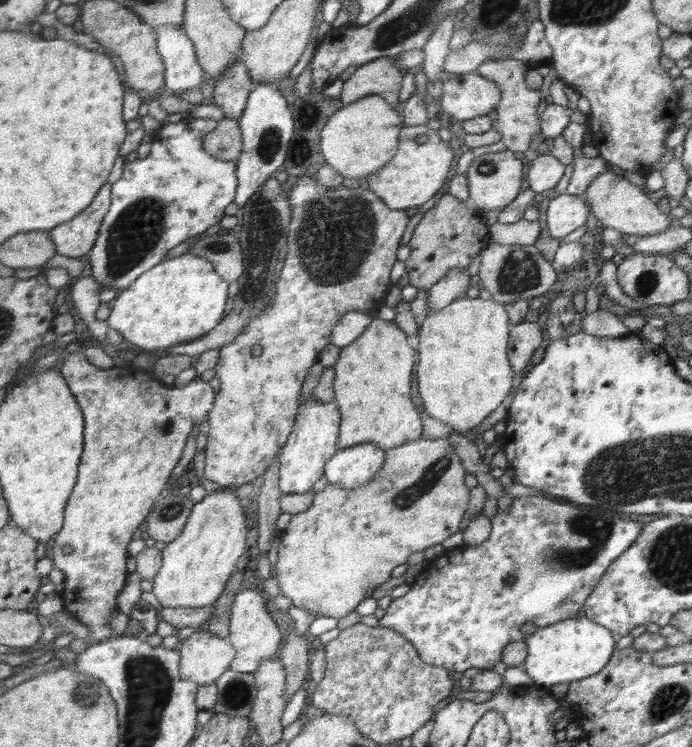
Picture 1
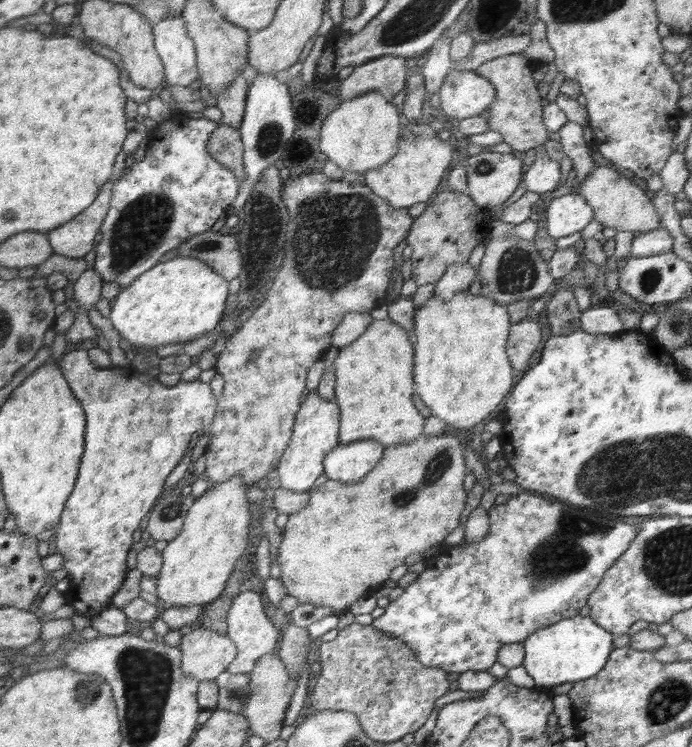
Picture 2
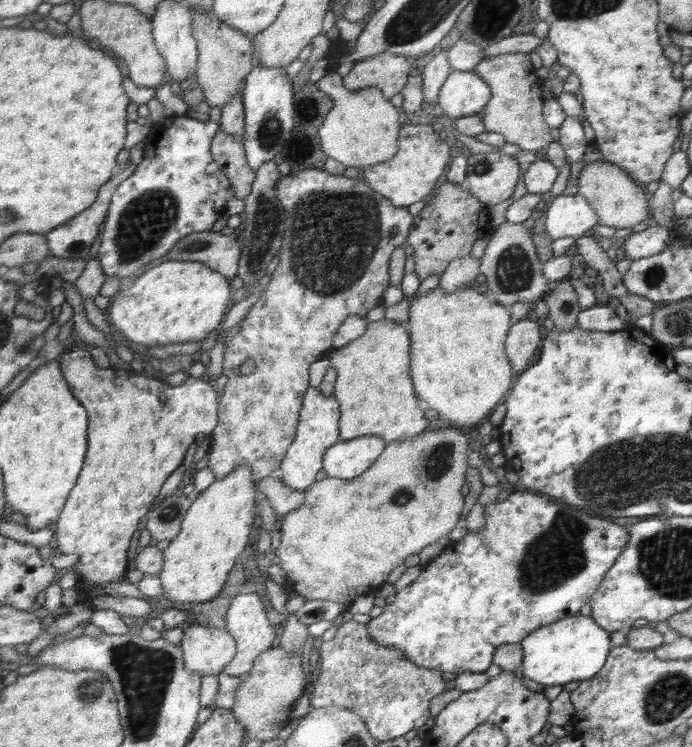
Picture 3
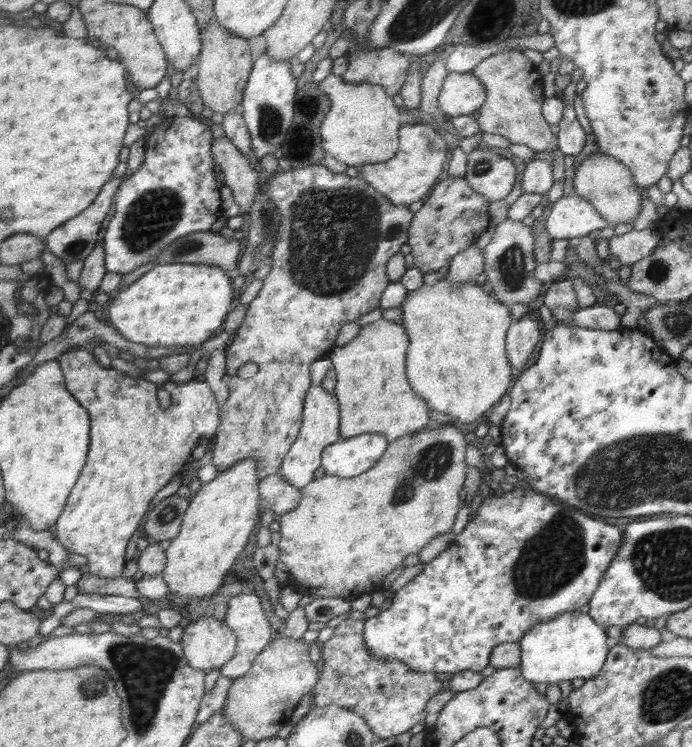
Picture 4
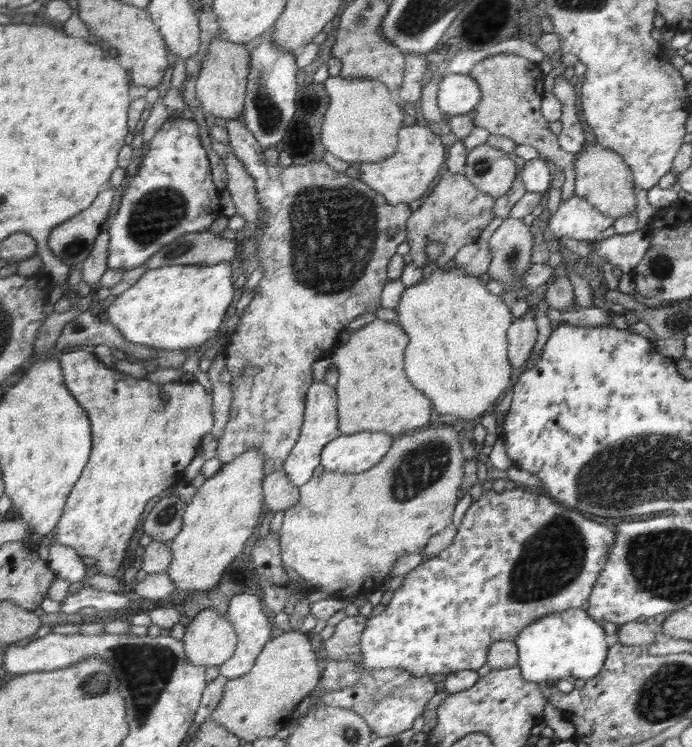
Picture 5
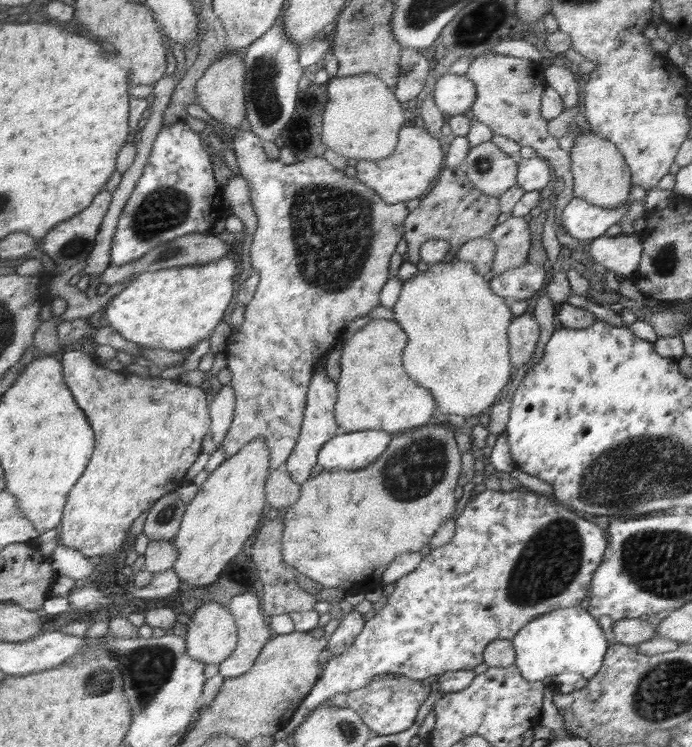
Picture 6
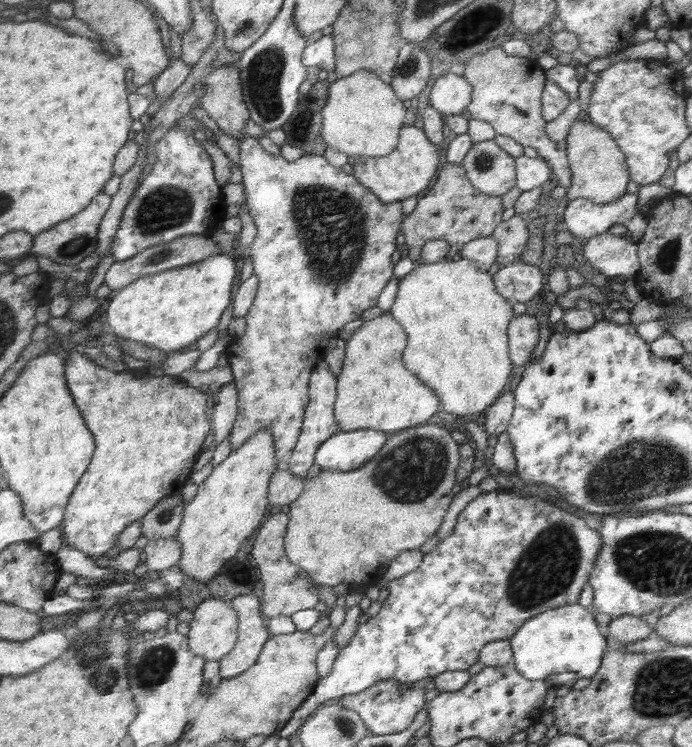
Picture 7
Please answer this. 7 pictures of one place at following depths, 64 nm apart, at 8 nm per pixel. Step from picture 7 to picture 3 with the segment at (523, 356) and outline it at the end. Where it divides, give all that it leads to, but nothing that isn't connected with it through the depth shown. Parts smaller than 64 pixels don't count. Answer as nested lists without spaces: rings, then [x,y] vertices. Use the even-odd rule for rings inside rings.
[[[530,319],[516,322],[504,341],[504,351],[513,363],[514,372],[524,372],[528,368],[528,360],[536,352],[540,344],[540,328]]]

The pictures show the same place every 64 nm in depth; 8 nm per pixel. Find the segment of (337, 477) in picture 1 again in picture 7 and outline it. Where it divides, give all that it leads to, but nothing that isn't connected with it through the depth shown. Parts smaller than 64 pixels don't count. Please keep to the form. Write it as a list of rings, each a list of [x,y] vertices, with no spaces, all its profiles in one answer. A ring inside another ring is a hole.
[[[373,429],[342,431],[318,448],[320,470],[350,471],[373,460],[389,440],[389,433]]]

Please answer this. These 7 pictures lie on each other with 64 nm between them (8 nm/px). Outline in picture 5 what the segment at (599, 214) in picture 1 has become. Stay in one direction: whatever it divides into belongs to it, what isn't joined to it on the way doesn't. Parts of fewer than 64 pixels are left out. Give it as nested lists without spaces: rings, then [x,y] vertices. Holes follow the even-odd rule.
[[[597,143],[595,146],[582,147],[576,155],[576,196],[589,201],[590,204],[595,205],[614,220],[636,208],[633,172],[630,172],[631,168],[628,168],[625,160],[622,160],[617,152]]]

